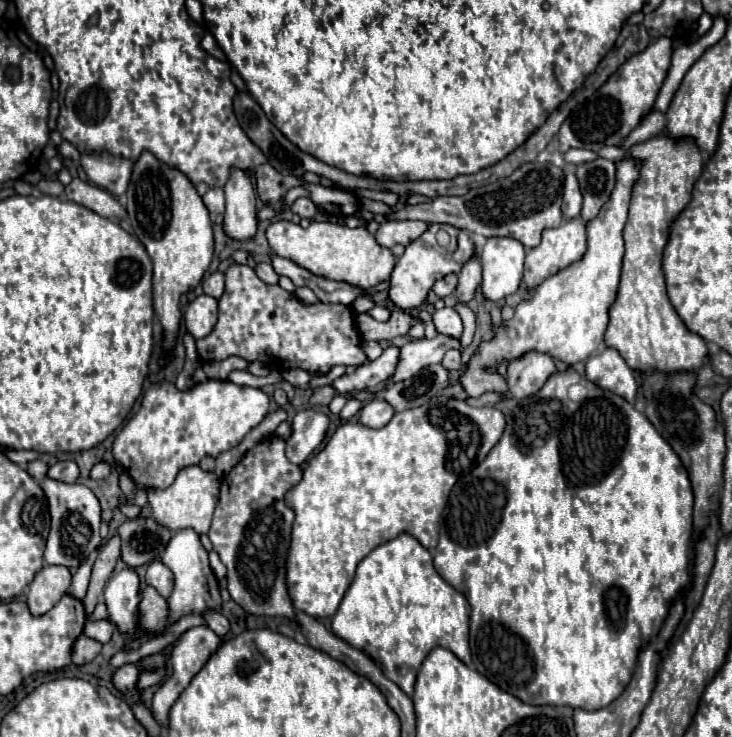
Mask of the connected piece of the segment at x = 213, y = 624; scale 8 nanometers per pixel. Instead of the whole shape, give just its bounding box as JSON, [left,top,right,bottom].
[203,612,229,636]

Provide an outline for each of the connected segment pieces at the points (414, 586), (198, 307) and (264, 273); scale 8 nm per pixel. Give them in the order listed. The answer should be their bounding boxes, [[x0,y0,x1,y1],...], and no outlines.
[[331,534,471,696],[185,296,217,338],[255,262,279,284]]

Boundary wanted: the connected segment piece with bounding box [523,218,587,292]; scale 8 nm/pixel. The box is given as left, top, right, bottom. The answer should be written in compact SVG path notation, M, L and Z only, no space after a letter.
M581 218L565 220L559 228L545 230L541 244L531 248L525 256L525 288L533 292L543 280L553 276L553 272L581 260L585 248L585 224Z

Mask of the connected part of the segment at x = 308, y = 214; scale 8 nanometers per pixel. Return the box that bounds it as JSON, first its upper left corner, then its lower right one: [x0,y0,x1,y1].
[291,198,317,220]

